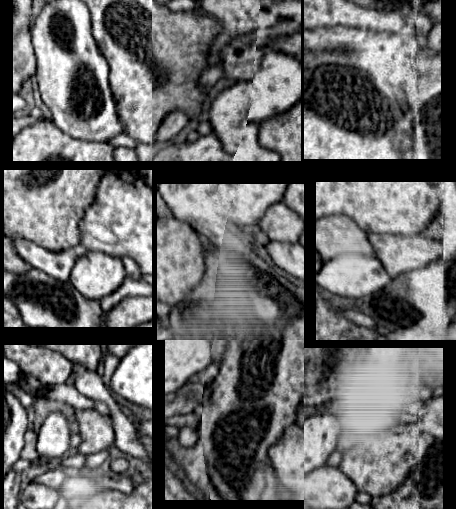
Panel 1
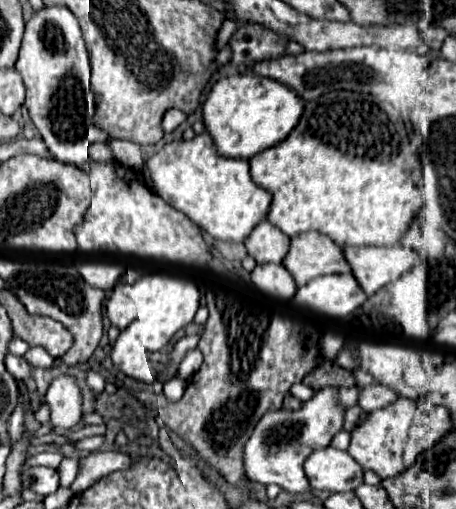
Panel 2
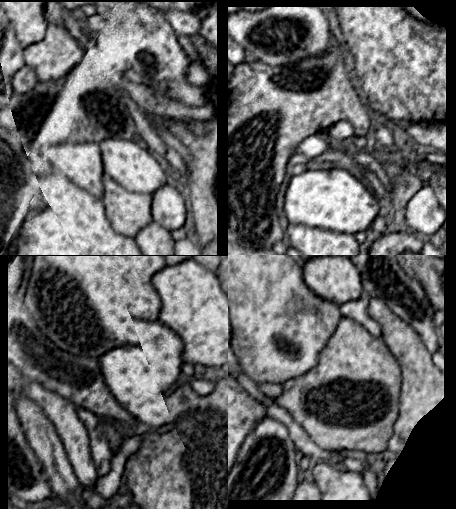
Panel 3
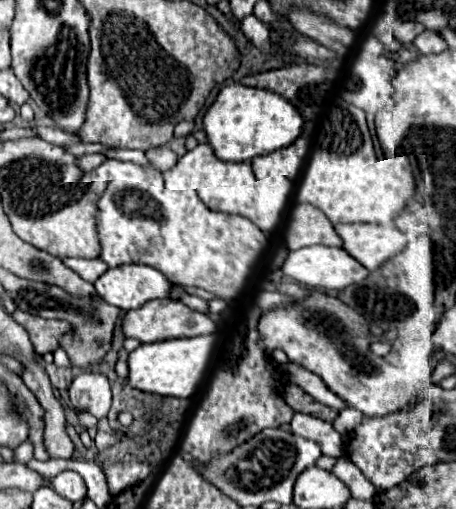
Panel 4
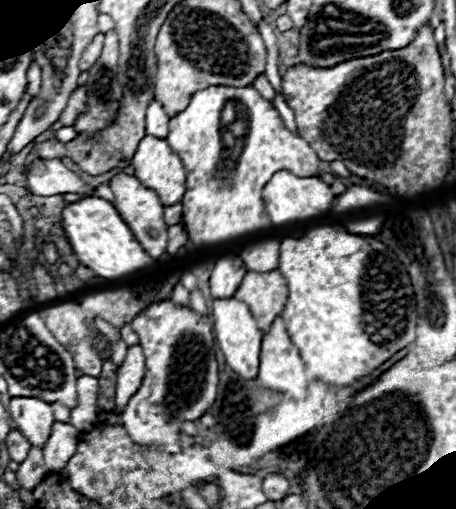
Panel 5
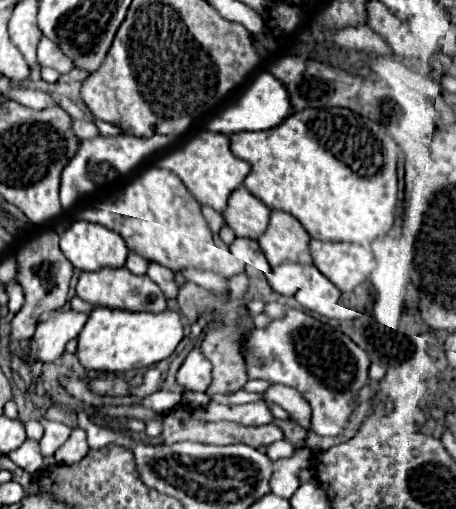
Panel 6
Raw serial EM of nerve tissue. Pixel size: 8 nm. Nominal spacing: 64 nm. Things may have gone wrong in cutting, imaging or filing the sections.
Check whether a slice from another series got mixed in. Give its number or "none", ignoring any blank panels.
none

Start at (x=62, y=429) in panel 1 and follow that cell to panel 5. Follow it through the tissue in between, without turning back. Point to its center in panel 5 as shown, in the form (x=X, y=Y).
(x=49, y=179)

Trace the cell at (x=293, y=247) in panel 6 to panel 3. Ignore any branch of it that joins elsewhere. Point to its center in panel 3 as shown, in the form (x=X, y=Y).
(x=128, y=211)

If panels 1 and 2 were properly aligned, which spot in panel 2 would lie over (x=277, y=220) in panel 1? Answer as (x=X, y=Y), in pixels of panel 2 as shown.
(x=262, y=241)

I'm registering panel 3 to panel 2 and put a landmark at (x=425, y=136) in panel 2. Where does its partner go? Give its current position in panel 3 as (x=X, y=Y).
(x=12, y=266)

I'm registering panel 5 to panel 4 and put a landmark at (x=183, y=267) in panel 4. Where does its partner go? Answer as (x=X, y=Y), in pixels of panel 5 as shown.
(x=201, y=204)

